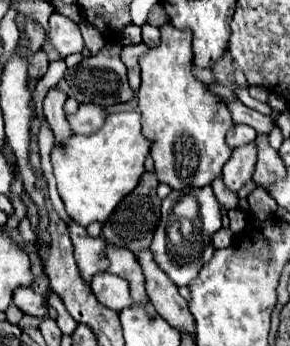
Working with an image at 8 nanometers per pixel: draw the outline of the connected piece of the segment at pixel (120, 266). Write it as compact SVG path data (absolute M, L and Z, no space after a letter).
M105 241L105 257L109 261L107 273L127 279L131 285L131 295L133 295L135 303L145 303L147 301L145 279L143 279L139 263L135 261L135 255L129 249L119 249L119 247L111 245L109 241Z

